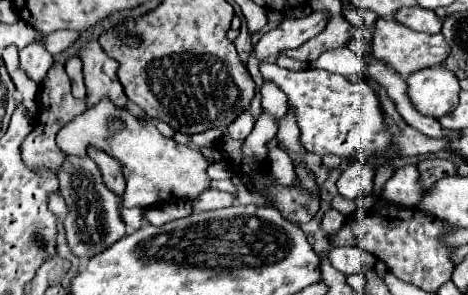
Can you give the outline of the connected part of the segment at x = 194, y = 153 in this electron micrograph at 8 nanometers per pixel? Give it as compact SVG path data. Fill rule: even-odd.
M107 100L75 116L73 122L63 126L57 134L57 146L67 154L87 154L89 144L101 146L107 154L123 162L127 188L121 204L125 208L145 210L169 200L195 200L211 184L211 178L207 176L209 162L199 150L161 136L151 120L139 120L129 110L117 110Z

